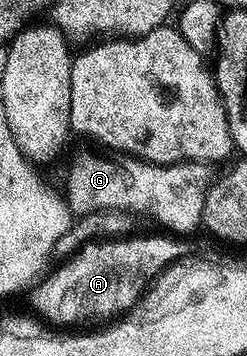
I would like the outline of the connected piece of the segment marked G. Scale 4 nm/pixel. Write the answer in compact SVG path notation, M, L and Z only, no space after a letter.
M84 151L68 171L66 202L73 216L89 215L91 211L123 211L136 215L149 215L157 219L169 232L192 231L201 226L204 218L204 194L210 179L204 176L199 162L146 163L142 159L123 153L91 155Z

